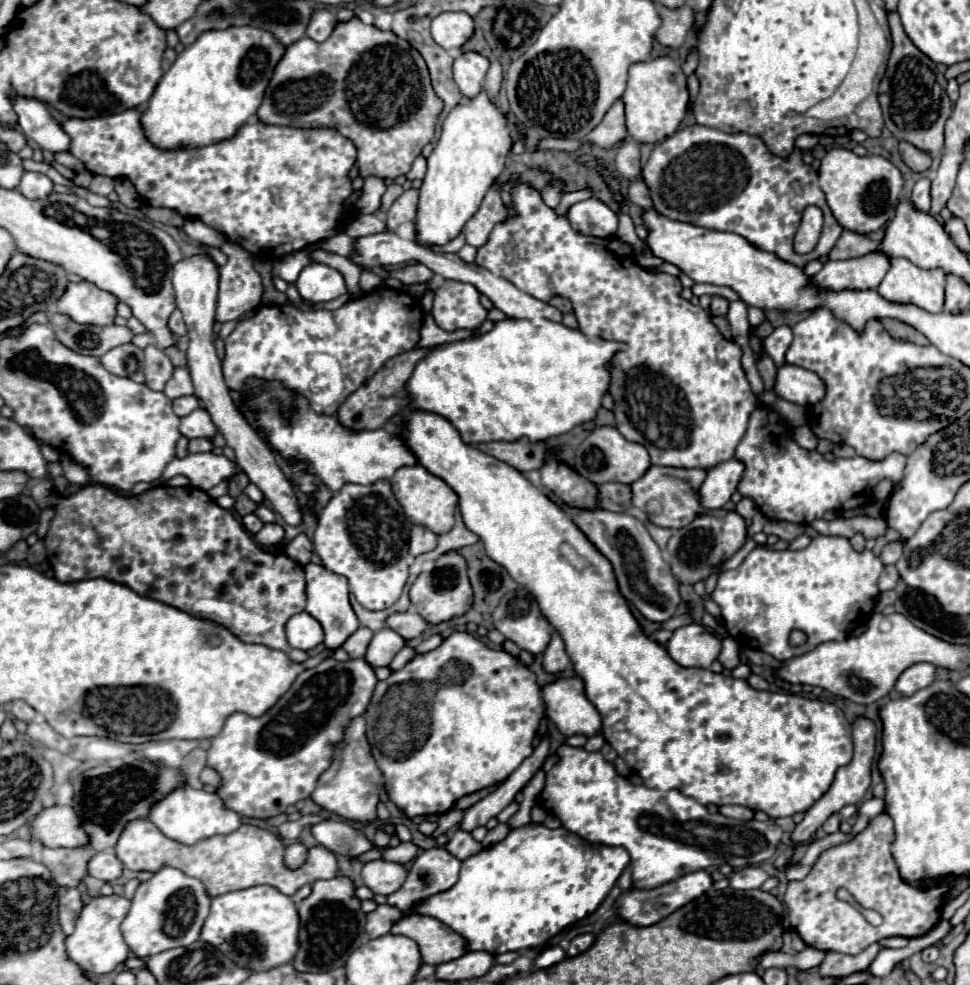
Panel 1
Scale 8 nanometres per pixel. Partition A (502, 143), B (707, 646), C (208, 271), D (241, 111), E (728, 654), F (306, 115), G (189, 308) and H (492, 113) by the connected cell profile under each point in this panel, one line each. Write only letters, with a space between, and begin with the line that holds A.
A H
B
C G
D
E
F

